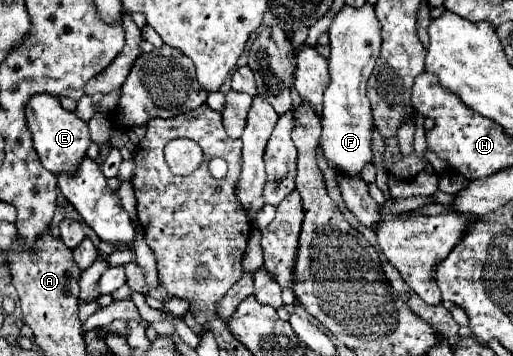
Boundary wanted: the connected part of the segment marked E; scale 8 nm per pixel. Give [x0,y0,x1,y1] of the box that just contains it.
[25,93,91,175]

